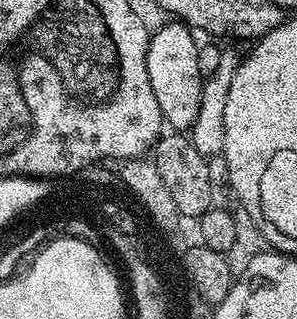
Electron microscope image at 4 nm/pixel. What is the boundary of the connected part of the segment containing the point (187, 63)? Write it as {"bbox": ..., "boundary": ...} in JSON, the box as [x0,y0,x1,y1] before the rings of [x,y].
{"bbox":[147,22,203,130],"boundary":[[[169,22],[149,37],[147,50],[147,75],[151,89],[162,112],[164,123],[173,130],[189,130],[199,118],[203,77],[199,70],[198,41],[193,41],[194,33],[180,22]]]}

